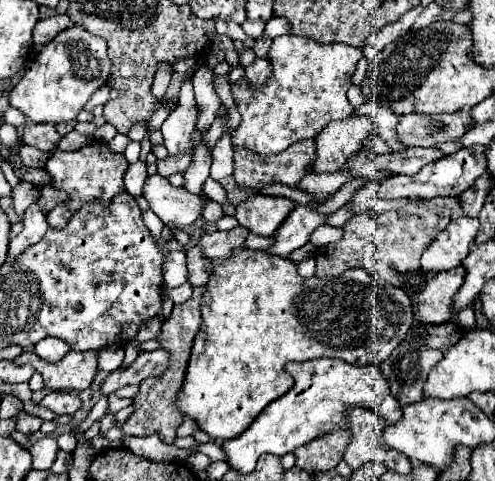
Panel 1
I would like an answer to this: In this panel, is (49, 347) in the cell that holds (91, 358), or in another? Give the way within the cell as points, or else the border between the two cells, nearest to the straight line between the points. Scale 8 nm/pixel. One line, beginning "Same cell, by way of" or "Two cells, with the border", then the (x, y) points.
Two cells, with the border (33, 351), (38, 356), (40, 356), (42, 360), (54, 363), (62, 360), (62, 358), (68, 352), (70, 352), (71, 349)

